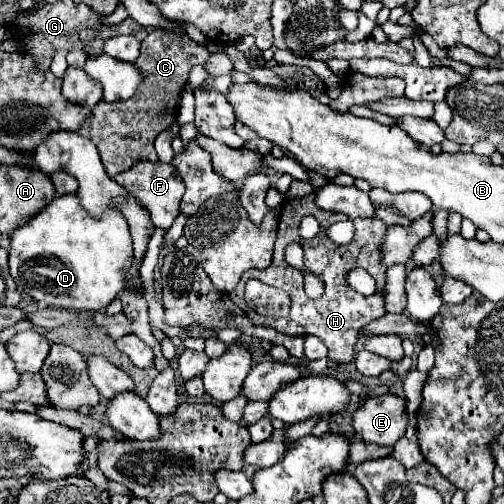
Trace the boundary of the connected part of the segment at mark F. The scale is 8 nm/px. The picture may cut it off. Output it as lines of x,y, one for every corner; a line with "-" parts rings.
140,161
136,163
132,169
116,175
116,183
120,183
132,197
136,197
138,201
142,201
144,205
148,205
148,211
152,215
152,223
164,231
168,231
172,227
172,221
176,219
176,215
180,213
180,199
184,195
184,183
178,175
178,171
162,161

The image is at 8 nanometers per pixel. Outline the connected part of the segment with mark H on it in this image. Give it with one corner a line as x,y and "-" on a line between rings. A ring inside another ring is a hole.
306,195
306,197
300,197
300,199
286,199
284,205
282,205
282,211
280,211
280,225
278,225
278,239
276,239
276,249
274,249
274,259
272,259
272,265
266,267
266,269
250,269
242,275
238,287
230,293
230,297
238,297
238,295
244,295
244,287
246,287
246,281
248,279
260,279
268,285
274,285
274,287
282,287
284,291
290,293
292,297
292,309
290,309
290,315
286,319
254,319
250,317
254,323
258,325
266,325
266,327
274,327
286,335
316,335
322,339
322,343
328,347
328,357
336,363
350,363
354,359
354,349
356,349
356,341
358,341
358,335
360,331
370,325
372,321
380,319
382,315
386,315
386,309
384,309
384,299
380,293
376,295
362,295
358,291
354,291
348,283
346,283
346,275
352,267
360,267
360,269
366,269
378,289
384,287
384,277
386,277
386,265
384,265
384,257
382,257
382,239
384,239
384,231
388,229
388,225
382,221
382,219
354,219
354,239
348,243
348,245
336,245
328,239
326,231
332,223
336,221
346,221
348,217
346,215
340,215
340,213
334,213
334,211
324,211
320,207
316,207
314,203
314,195
-
306,215
314,215
318,221
320,221
320,233
306,241
300,237
298,233
298,227
300,227
300,221
302,217
-
290,243
298,243
302,245
304,249
304,267
312,273
316,273
318,277
324,279
326,283
326,293
320,297
320,299
308,299
306,293
304,293
304,275
302,271
290,267
284,259
284,251

